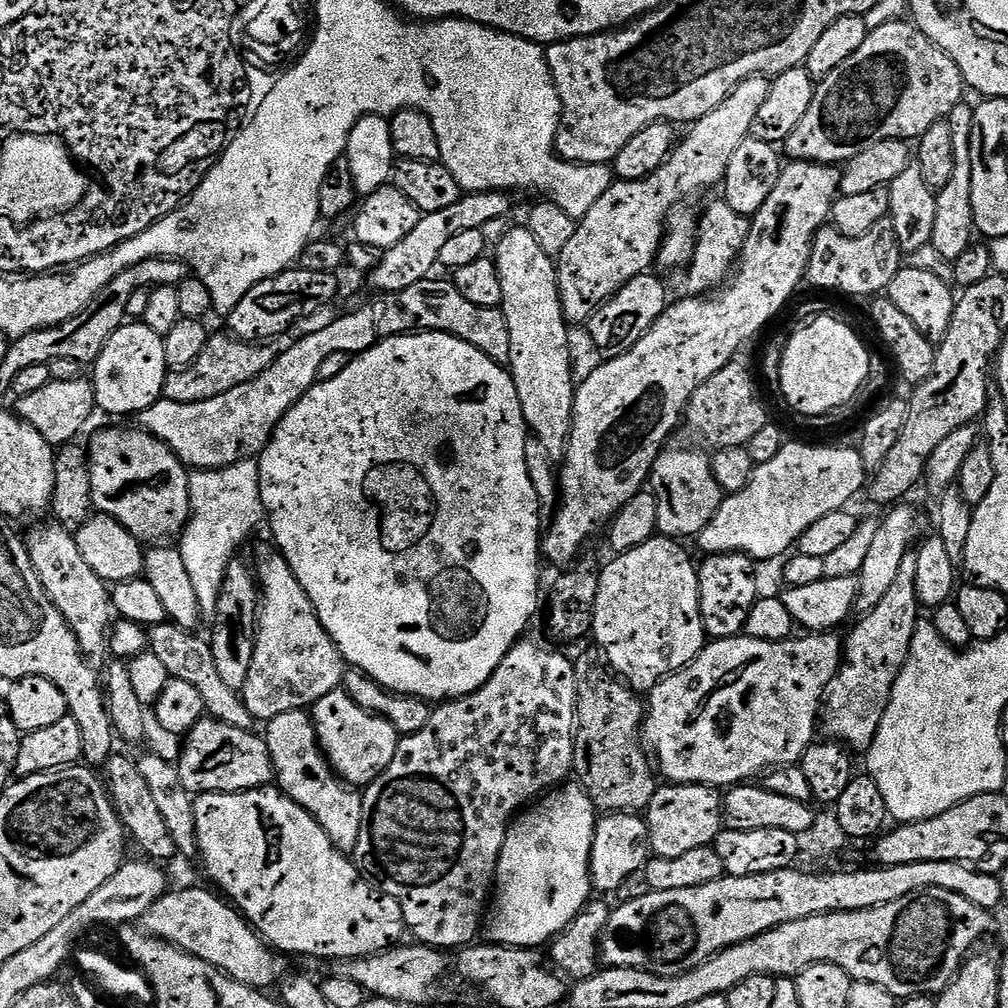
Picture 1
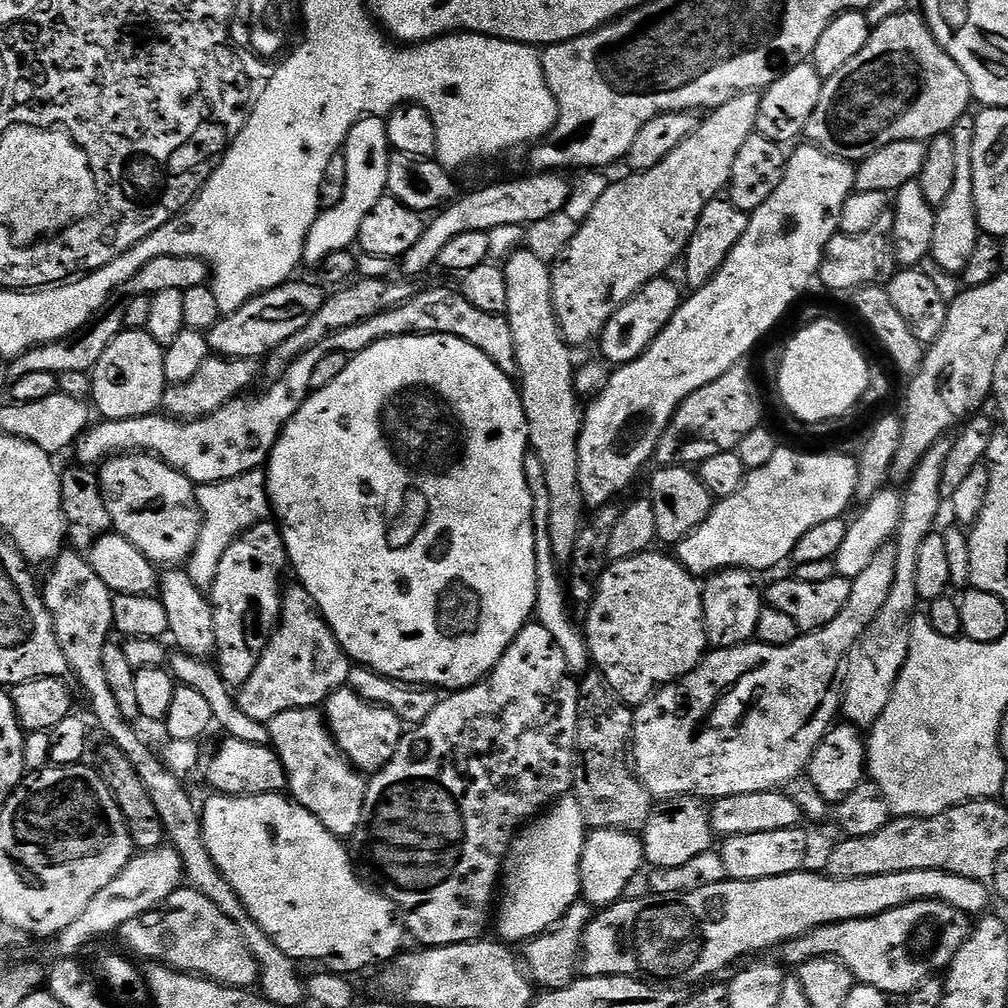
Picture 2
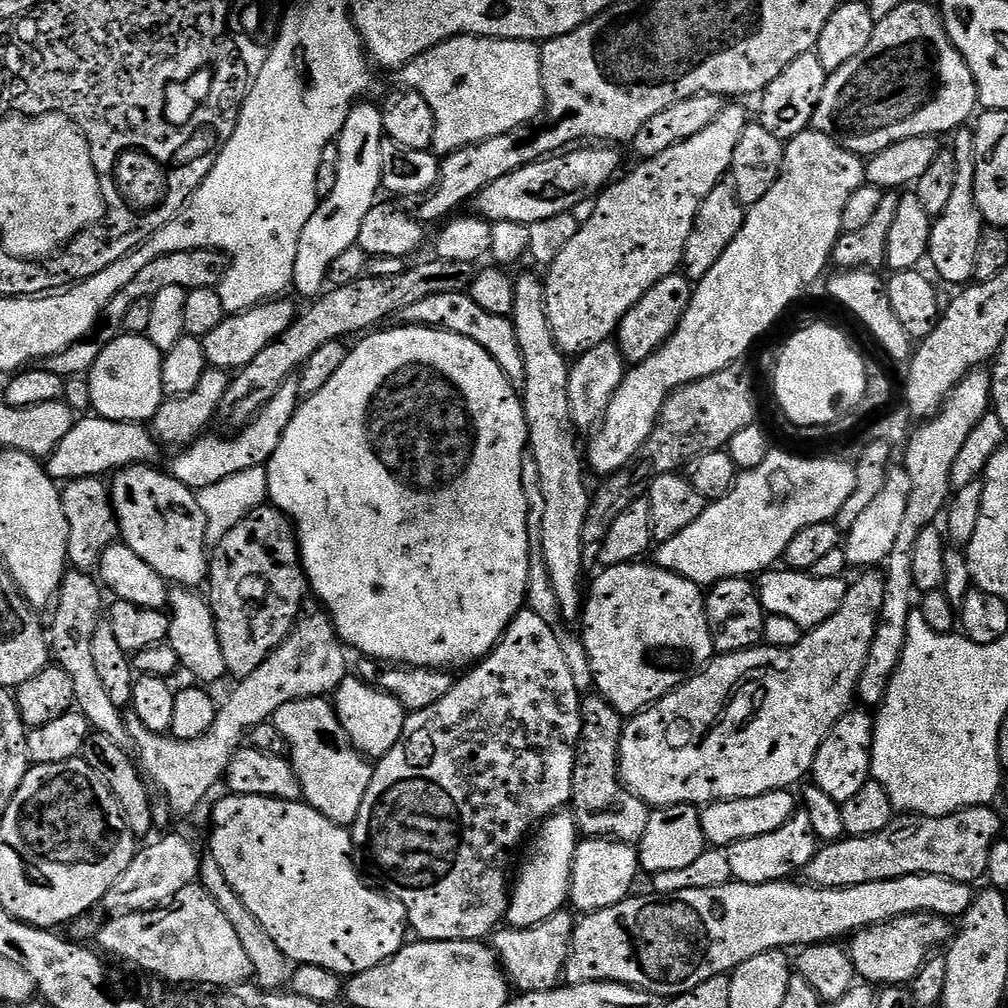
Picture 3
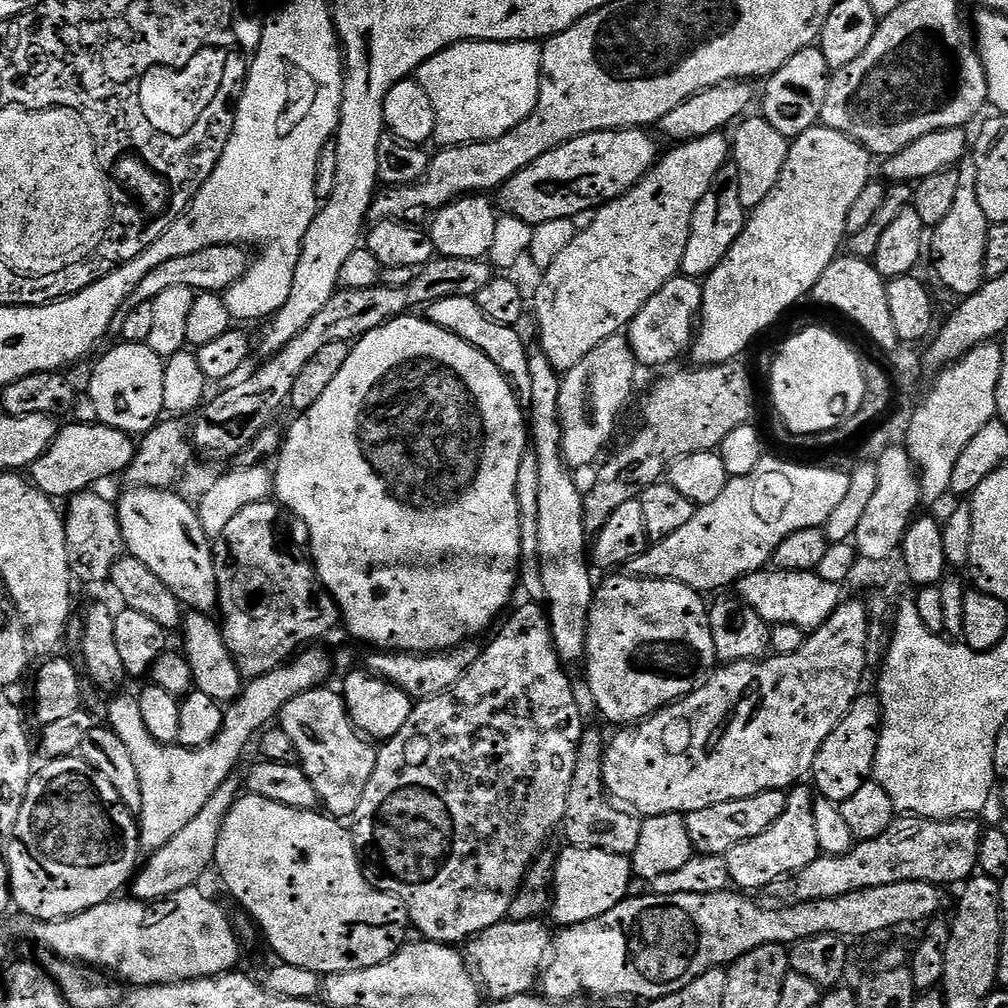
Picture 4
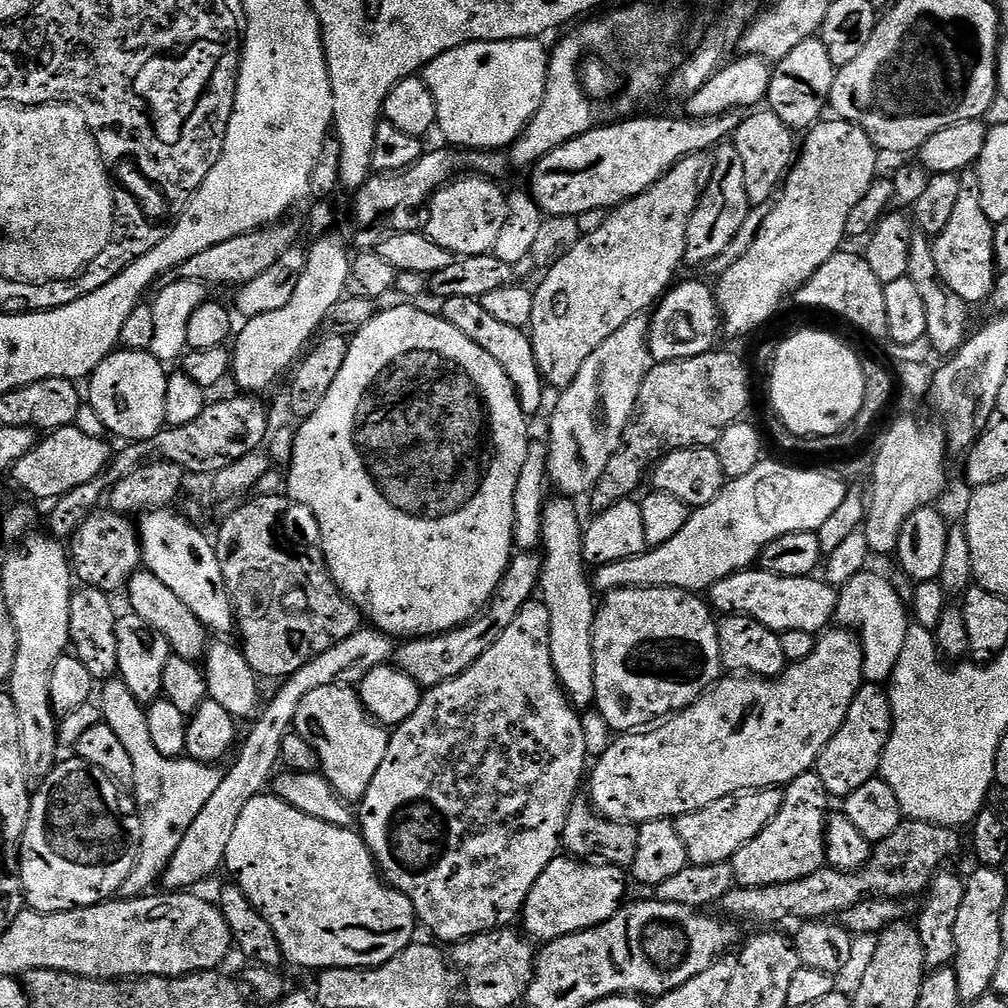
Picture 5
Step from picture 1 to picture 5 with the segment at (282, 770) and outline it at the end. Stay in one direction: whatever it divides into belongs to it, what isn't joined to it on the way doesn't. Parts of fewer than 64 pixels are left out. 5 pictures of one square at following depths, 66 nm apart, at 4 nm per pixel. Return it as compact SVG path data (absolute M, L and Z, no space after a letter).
M347 684L321 686L319 690L310 690L310 694L306 694L302 702L298 702L294 731L318 754L320 759L318 771L330 782L332 789L347 804L359 805L364 799L366 790L370 790L370 782L374 782L374 774L378 774L378 766L382 766L382 758L386 758L390 739L389 729L377 724L362 706L359 691Z

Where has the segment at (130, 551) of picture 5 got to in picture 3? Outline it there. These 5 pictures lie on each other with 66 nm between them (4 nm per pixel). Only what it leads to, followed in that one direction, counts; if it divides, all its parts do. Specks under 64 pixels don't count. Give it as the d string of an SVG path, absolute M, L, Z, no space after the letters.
M91 476L69 480L60 493L62 506L66 510L66 522L70 526L68 539L68 563L77 572L95 573L100 567L100 559L111 544L120 536L120 523L112 508L112 493L103 479Z

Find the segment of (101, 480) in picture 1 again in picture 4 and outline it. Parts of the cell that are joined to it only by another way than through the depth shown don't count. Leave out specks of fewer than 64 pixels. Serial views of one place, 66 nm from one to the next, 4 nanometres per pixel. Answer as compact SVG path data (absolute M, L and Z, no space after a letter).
M133 488L127 489L121 500L116 504L116 513L120 516L122 538L127 555L131 559L142 562L172 593L180 599L185 609L194 612L211 613L217 607L220 595L218 594L218 578L214 570L214 544L203 529L195 503L183 500L179 491L166 488Z

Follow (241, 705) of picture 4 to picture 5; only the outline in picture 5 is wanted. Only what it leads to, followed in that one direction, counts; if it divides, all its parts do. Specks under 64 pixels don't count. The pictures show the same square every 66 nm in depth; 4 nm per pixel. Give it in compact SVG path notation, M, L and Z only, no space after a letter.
M113 678L101 688L104 689L101 692L99 689L98 707L103 723L108 724L110 730L114 730L114 735L122 741L122 747L130 753L130 763L134 765L134 778L130 785L130 791L136 795L134 808L140 817L142 842L140 843L140 853L136 855L134 870L130 874L130 878L126 878L126 882L122 882L119 895L126 900L137 900L140 896L151 893L155 889L152 888L155 884L161 883L164 873L167 872L169 866L172 865L172 860L178 854L178 846L182 846L182 838L186 838L186 830L190 830L190 826L194 826L194 818L198 818L198 814L202 814L202 806L206 806L208 799L214 795L214 790L218 790L218 782L222 782L224 772L214 764L203 764L191 758L161 754L154 747L154 742L150 738L150 726L146 726L148 714L145 705L140 704L138 698L134 698L134 694L130 694L126 682L119 678Z

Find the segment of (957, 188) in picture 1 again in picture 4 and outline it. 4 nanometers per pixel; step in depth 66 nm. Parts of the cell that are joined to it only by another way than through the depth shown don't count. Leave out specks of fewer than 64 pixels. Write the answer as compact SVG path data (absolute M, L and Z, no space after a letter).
M965 158L958 165L958 191L951 209L930 232L930 256L936 276L956 295L963 298L974 294L985 281L986 234L988 219L978 203L978 166L975 159Z

